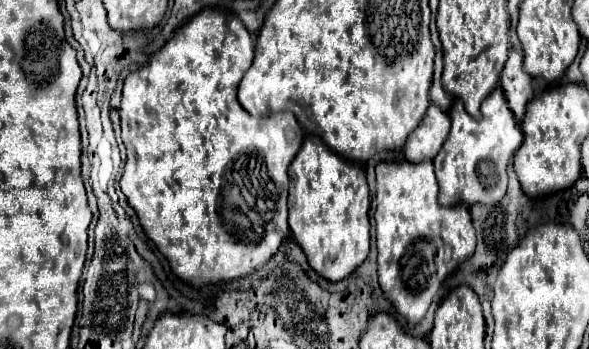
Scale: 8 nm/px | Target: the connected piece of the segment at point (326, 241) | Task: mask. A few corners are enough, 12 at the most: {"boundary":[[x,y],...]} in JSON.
{"boundary":[[308,135],[290,163],[290,231],[346,279],[370,253],[366,173]]}

